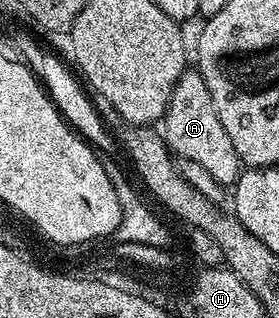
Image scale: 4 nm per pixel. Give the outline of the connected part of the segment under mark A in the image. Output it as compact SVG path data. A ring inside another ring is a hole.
M196 70L183 72L176 82L166 115L160 121L160 132L175 157L204 166L204 170L208 170L208 174L212 174L212 178L223 186L237 184L244 165L236 150L232 150L228 133L224 126L220 126L220 114L216 114L216 106L212 106L212 94L208 94L208 86Z

